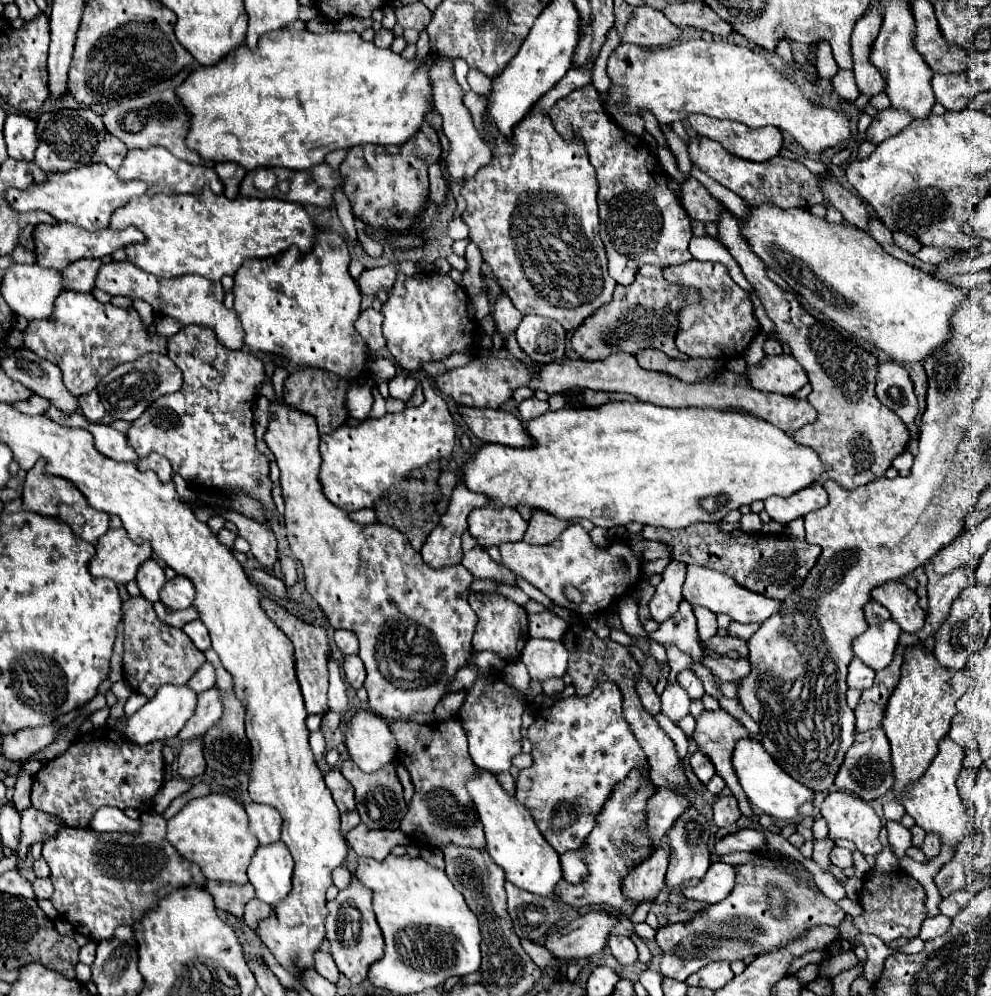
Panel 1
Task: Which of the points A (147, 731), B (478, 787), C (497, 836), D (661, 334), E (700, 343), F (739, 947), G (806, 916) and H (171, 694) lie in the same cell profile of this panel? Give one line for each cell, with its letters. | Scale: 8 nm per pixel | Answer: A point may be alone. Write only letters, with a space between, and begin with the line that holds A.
A H
B C
D
E
F G

